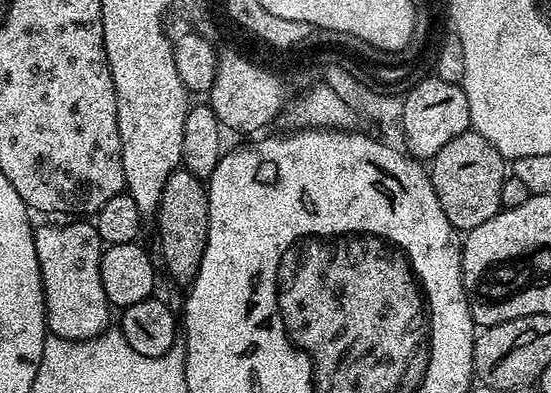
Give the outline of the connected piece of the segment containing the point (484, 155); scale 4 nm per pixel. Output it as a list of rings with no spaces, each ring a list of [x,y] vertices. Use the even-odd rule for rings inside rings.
[[[470,130],[459,134],[459,138],[451,138],[451,142],[431,158],[427,171],[435,198],[439,198],[447,222],[451,222],[458,233],[464,234],[475,226],[483,226],[487,218],[495,218],[495,214],[502,211],[501,191],[507,175],[507,160],[479,133]]]

